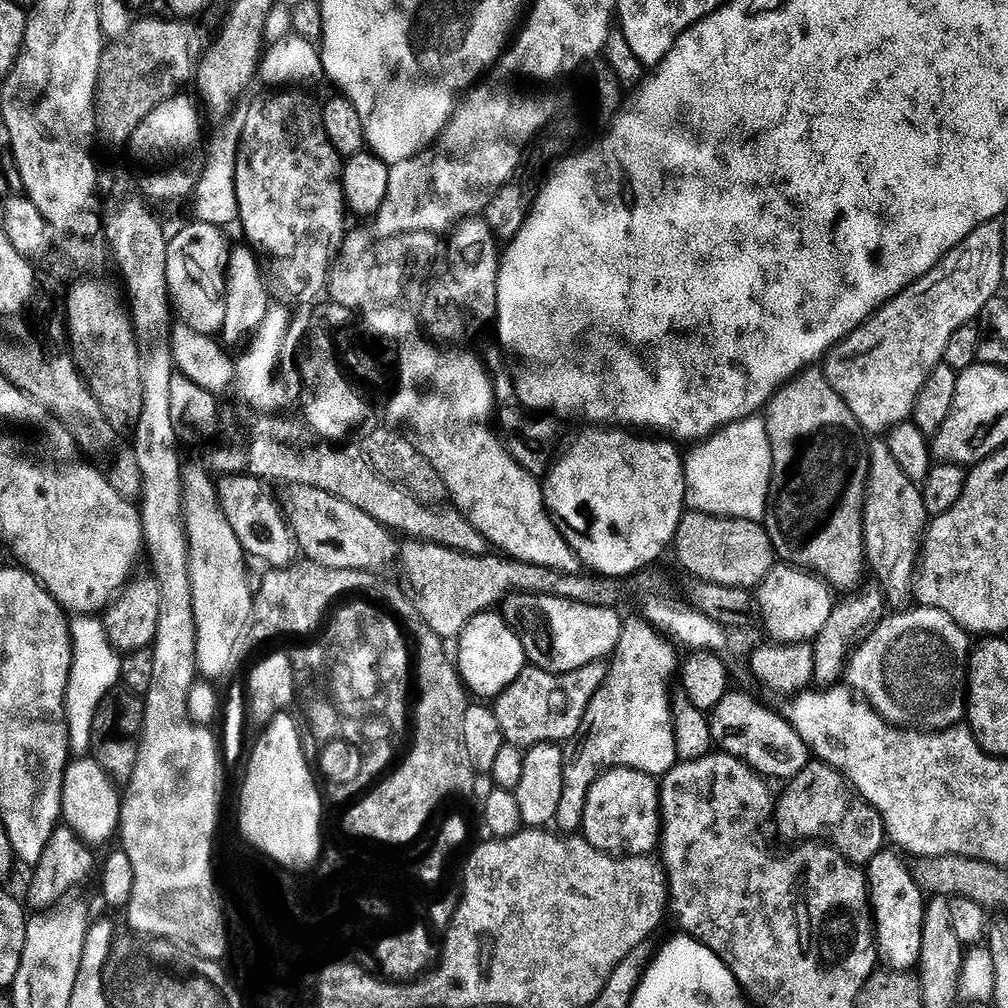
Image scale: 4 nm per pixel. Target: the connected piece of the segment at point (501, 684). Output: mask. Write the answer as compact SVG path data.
M489 610L475 616L460 633L458 643L460 643L460 653L455 653L454 660L458 665L464 687L473 697L495 698L502 695L518 678L518 674L522 674L522 670L526 666L520 635L504 619L503 615L497 614L495 611Z

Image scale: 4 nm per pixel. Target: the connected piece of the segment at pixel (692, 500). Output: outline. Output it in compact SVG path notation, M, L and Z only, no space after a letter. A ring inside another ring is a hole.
M749 418L725 424L693 448L696 449L684 456L687 507L711 516L763 521L772 481L772 451L763 419Z

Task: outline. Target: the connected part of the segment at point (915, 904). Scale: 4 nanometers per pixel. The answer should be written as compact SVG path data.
M896 850L880 852L866 866L866 875L872 898L879 955L888 959L885 961L891 968L910 970L919 965L922 954L926 893L920 889L920 883L917 882L910 864L903 859L905 857Z

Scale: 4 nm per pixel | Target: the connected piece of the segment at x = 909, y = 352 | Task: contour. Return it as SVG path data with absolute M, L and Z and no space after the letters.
M1002 223L978 226L957 248L950 249L926 275L918 278L909 288L903 288L894 299L881 306L874 315L829 350L822 361L823 374L830 386L834 386L836 393L844 399L846 406L850 406L861 428L871 430L875 424L902 424L911 417L918 390L922 390L922 382L930 378L930 370L942 363L950 334L954 334L954 330L963 324L973 323L979 317L982 306L986 306L986 302L990 302L990 298L1001 291L1004 260Z

